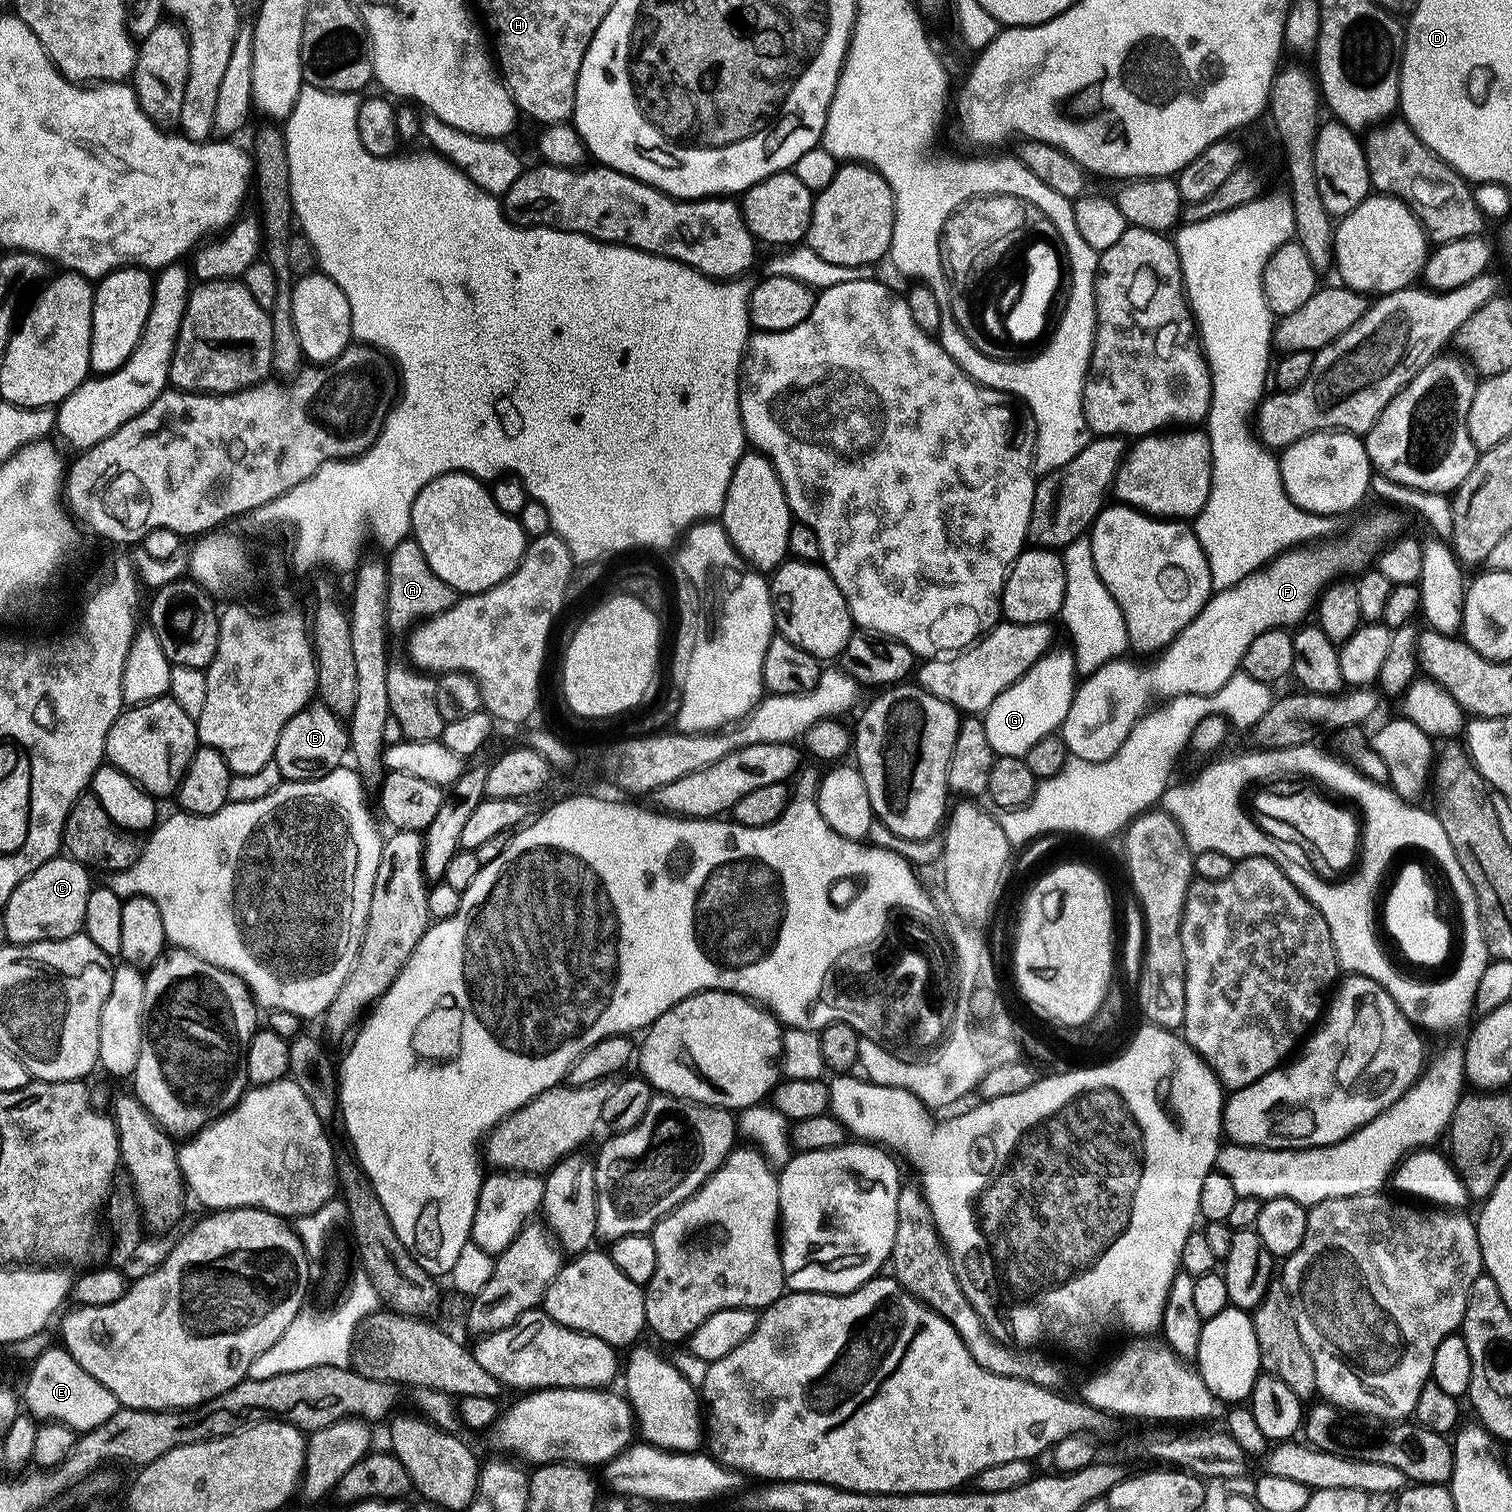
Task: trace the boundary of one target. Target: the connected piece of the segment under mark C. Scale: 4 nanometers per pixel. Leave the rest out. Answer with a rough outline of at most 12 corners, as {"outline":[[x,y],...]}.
{"outline":[[68,856],[28,876],[2,912],[9,943],[84,927],[91,871]]}

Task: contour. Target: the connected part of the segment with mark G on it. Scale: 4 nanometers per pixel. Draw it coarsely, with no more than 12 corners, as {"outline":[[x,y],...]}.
{"outline":[[1049,651],[983,717],[997,757],[1063,729],[1076,697],[1071,651]]}

